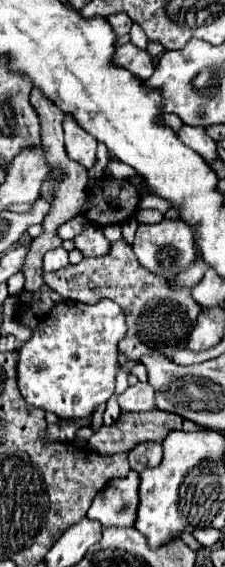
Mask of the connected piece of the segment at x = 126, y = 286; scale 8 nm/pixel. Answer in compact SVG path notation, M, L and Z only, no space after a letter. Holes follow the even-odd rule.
M120 238L118 242L112 242L110 252L104 256L84 258L82 262L68 264L62 270L46 272L44 282L52 290L56 290L60 296L80 300L86 304L94 304L102 298L114 300L124 310L126 324L128 324L126 338L120 342L118 348L128 360L136 360L136 362L142 358L142 354L152 354L154 348L164 352L166 358L172 358L172 350L186 346L186 336L190 334L190 330L194 328L194 322L198 320L198 314L202 312L202 308L192 300L190 290L174 290L174 286L170 286L168 280L142 268L132 252L132 246L124 238ZM142 322L146 322L146 328L142 326ZM164 334L168 334L170 340L166 340Z

